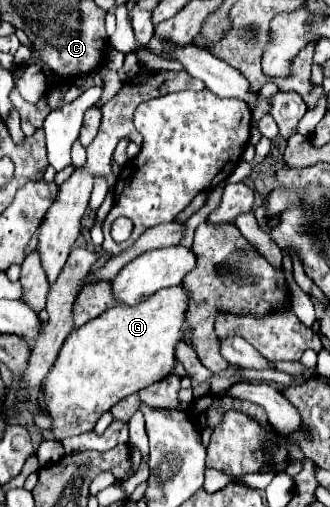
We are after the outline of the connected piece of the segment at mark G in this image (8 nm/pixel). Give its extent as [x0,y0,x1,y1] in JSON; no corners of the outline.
[44,287,190,441]

